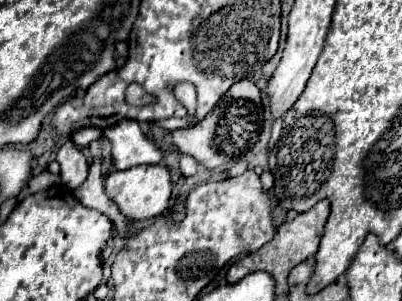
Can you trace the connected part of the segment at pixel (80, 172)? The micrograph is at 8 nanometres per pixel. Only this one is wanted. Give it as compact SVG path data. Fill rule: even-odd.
M70 140L62 144L62 148L58 150L56 160L60 164L60 180L62 180L62 184L66 188L74 190L86 180L86 176L88 176L88 160L80 152L80 148L76 148Z

